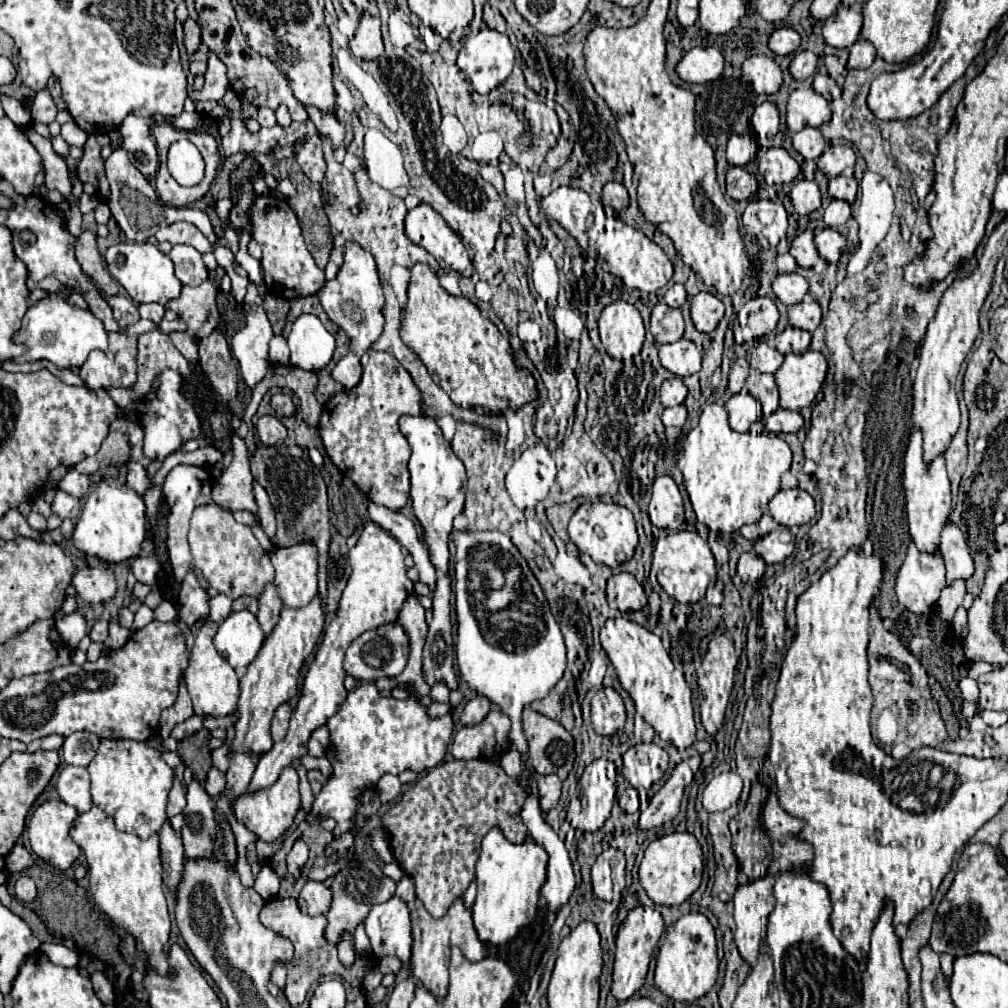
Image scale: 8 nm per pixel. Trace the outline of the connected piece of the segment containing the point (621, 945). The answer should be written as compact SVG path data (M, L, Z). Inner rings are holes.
M636 906L628 912L626 920L620 924L616 934L616 956L614 956L614 974L612 974L612 994L618 1002L628 1000L646 980L648 964L654 958L656 944L664 932L664 920L656 908Z

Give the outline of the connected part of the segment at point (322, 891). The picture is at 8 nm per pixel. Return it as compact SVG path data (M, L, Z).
M306 882L300 892L300 902L304 902L306 912L310 916L326 914L330 906L330 890L322 882Z

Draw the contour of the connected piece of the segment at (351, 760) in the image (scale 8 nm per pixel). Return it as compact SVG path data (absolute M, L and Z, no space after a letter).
M370 682L356 686L348 692L338 712L326 722L330 730L330 742L336 752L330 758L334 774L328 784L314 796L308 818L324 820L334 818L338 822L334 834L340 836L356 824L356 794L360 788L374 786L382 774L402 774L404 770L426 772L438 766L448 750L454 730L452 716L430 718L428 708L418 702L416 696L406 700L384 698Z

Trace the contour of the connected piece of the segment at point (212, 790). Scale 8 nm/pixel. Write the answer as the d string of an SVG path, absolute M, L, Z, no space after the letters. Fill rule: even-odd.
M212 768L204 780L204 790L210 794L210 796L218 796L226 786L226 776L224 772L220 772L218 768Z

